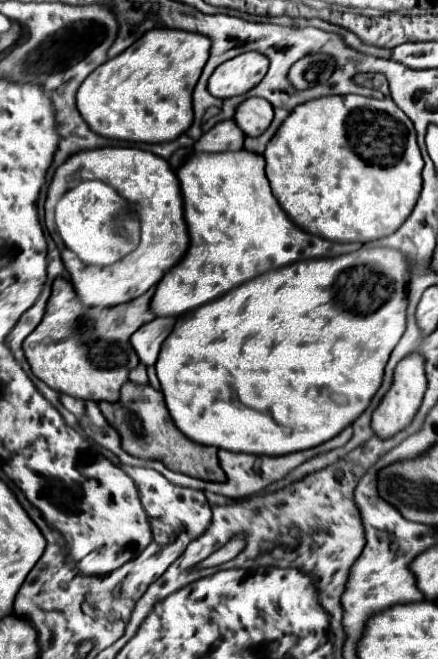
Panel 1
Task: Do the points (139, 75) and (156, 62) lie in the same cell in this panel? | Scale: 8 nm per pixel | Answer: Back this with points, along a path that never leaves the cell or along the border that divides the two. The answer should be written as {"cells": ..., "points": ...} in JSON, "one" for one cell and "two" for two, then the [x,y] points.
{"cells":"one","points":[[146,68]]}

